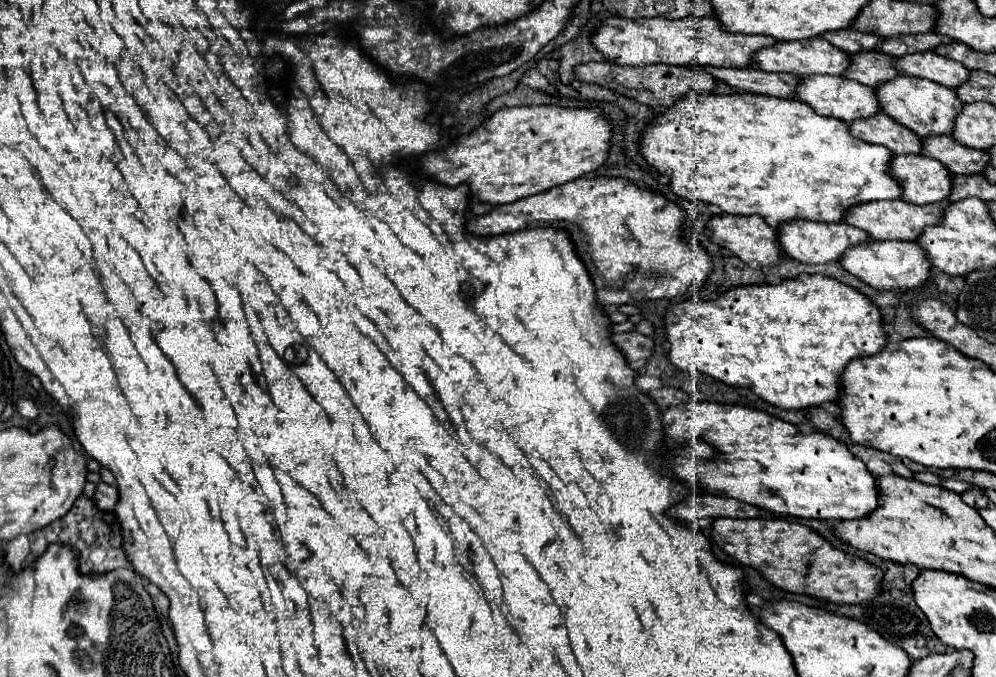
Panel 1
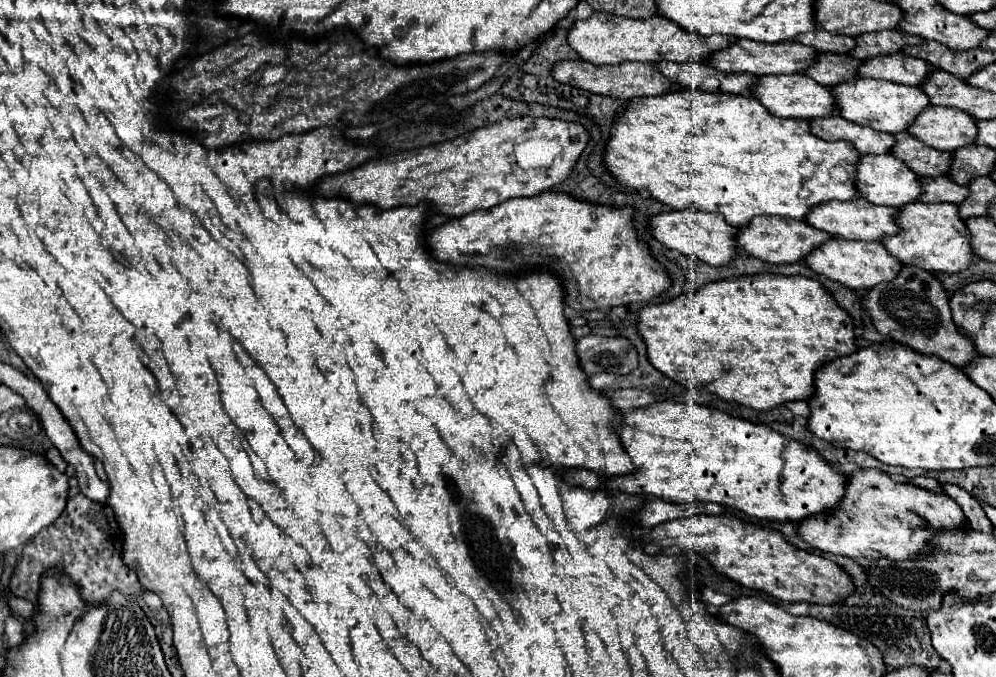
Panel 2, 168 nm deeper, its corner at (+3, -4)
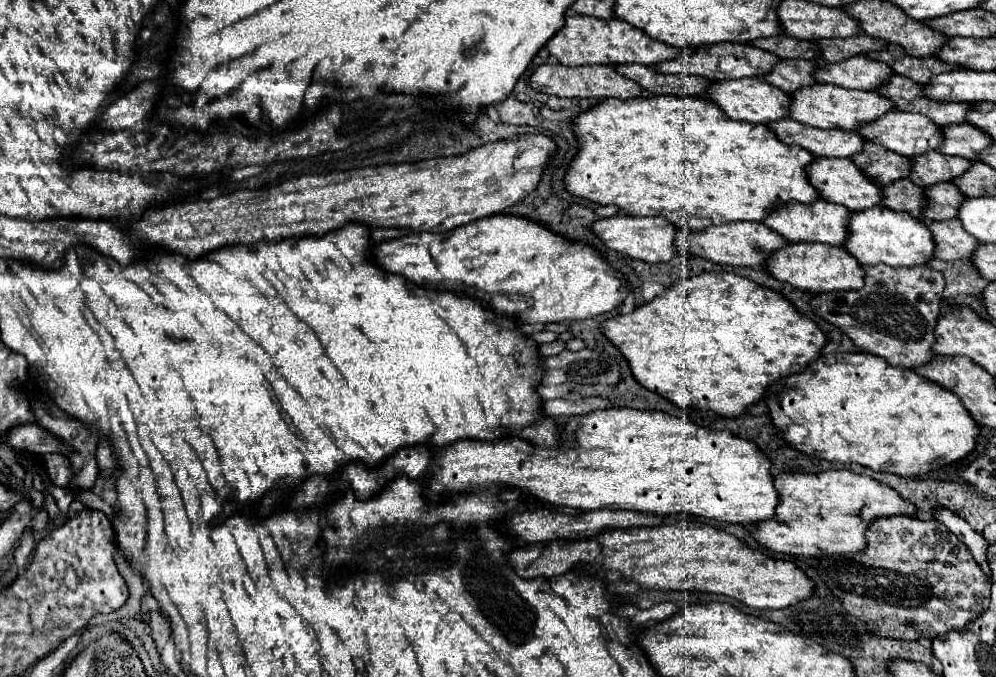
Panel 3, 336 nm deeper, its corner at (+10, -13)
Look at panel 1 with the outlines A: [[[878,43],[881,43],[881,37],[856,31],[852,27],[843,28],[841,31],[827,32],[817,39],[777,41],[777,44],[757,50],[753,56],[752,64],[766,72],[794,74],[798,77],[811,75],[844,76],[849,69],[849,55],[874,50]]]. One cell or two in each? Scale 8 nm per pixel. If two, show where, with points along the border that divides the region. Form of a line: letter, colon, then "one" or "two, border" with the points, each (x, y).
A: two, border (820, 37), (823, 37), (848, 55)

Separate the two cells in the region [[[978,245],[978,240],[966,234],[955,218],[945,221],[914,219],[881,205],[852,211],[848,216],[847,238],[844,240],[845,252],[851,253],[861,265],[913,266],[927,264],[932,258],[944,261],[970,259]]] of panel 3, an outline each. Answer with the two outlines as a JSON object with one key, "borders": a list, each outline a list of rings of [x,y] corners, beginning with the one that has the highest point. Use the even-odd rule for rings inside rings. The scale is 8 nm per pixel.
{"borders":[[[[881,205],[852,211],[848,216],[845,252],[851,253],[861,265],[883,263],[891,266],[913,266],[927,264],[934,250],[932,234],[922,218],[914,219],[906,213],[894,211]]],[[[955,218],[945,221],[922,219],[926,224],[934,246],[932,257],[944,261],[970,259],[978,240],[966,234],[960,221]]]]}

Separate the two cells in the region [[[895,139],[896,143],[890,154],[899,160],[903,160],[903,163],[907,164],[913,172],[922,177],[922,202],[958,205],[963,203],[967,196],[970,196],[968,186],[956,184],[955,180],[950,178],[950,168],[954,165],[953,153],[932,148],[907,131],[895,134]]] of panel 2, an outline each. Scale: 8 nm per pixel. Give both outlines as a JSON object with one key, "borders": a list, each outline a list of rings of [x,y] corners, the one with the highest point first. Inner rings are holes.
{"borders":[[[[907,131],[895,134],[895,139],[890,154],[903,160],[918,176],[938,178],[950,175],[950,168],[954,165],[953,153],[932,148]]],[[[950,175],[922,178],[922,202],[961,204],[970,196],[968,186],[956,184]]]]}

